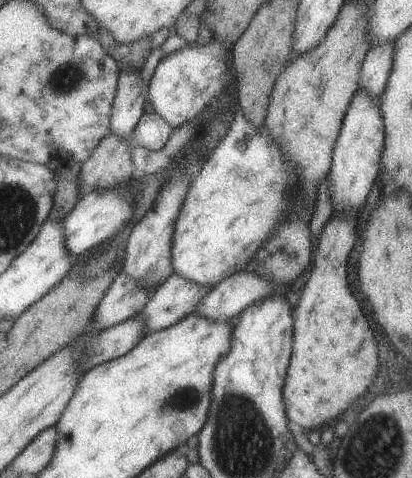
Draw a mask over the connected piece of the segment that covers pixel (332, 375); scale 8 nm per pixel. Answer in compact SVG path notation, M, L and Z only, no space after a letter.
M357 213L335 214L327 220L320 236L315 240L317 243L315 267L311 271L311 277L305 285L305 291L296 309L292 311L294 344L290 366L286 373L283 397L287 417L305 429L319 429L329 421L337 419L361 395L365 395L365 391L373 385L377 377L377 369L379 369L377 343L347 283L347 259L353 245L357 243L357 225L359 225Z

